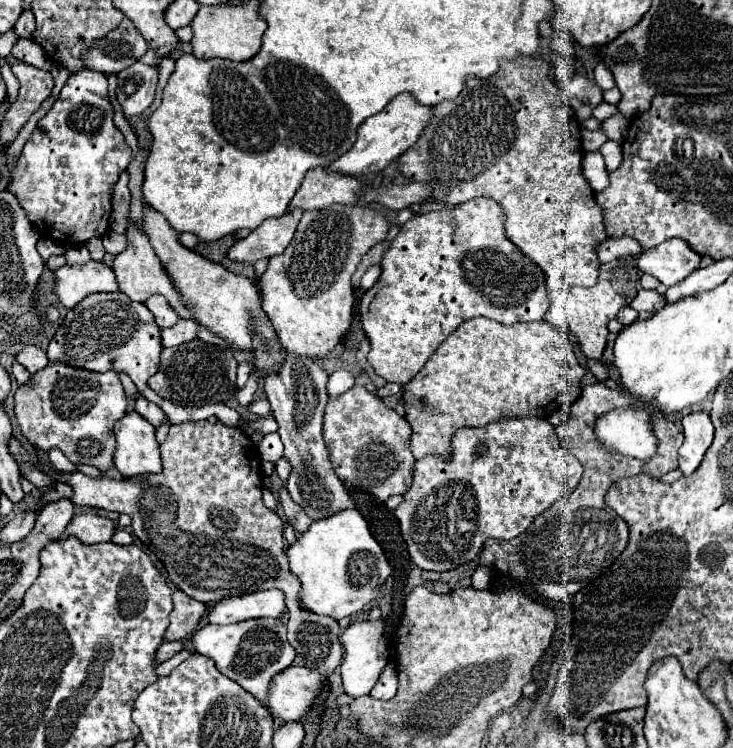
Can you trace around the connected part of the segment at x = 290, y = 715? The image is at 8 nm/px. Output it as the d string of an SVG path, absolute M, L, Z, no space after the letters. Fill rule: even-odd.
M289 666L275 682L271 682L267 710L287 722L301 722L319 692L321 674L317 668Z

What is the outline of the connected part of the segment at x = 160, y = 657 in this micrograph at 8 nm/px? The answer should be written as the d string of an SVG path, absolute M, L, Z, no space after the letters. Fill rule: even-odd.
M175 640L175 642L161 642L161 646L157 648L157 654L155 654L155 662L161 664L161 662L169 660L171 656L175 656L181 650L183 650L183 644L179 640Z

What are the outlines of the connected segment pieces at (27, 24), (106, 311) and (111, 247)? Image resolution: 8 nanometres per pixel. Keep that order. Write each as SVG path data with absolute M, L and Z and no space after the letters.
M25 10L25 12L19 16L17 24L15 24L15 32L17 32L17 36L21 36L21 38L31 38L33 30L35 30L33 12L31 12L31 10Z
M97 292L85 296L79 306L65 314L49 342L47 356L49 362L61 362L93 372L125 372L147 400L161 404L163 400L153 390L147 390L147 380L157 372L159 354L163 350L159 332L161 330L155 326L145 304L131 302L123 292Z
M111 231L102 238L102 243L106 252L117 255L125 250L127 237L125 234L117 234Z

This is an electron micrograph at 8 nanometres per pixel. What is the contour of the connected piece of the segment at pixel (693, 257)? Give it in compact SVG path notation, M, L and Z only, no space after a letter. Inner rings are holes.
M673 238L659 244L657 248L643 250L641 256L635 258L635 262L641 272L655 276L661 284L669 288L697 270L701 256L691 250L691 246L687 246L687 242L683 242L681 238Z

